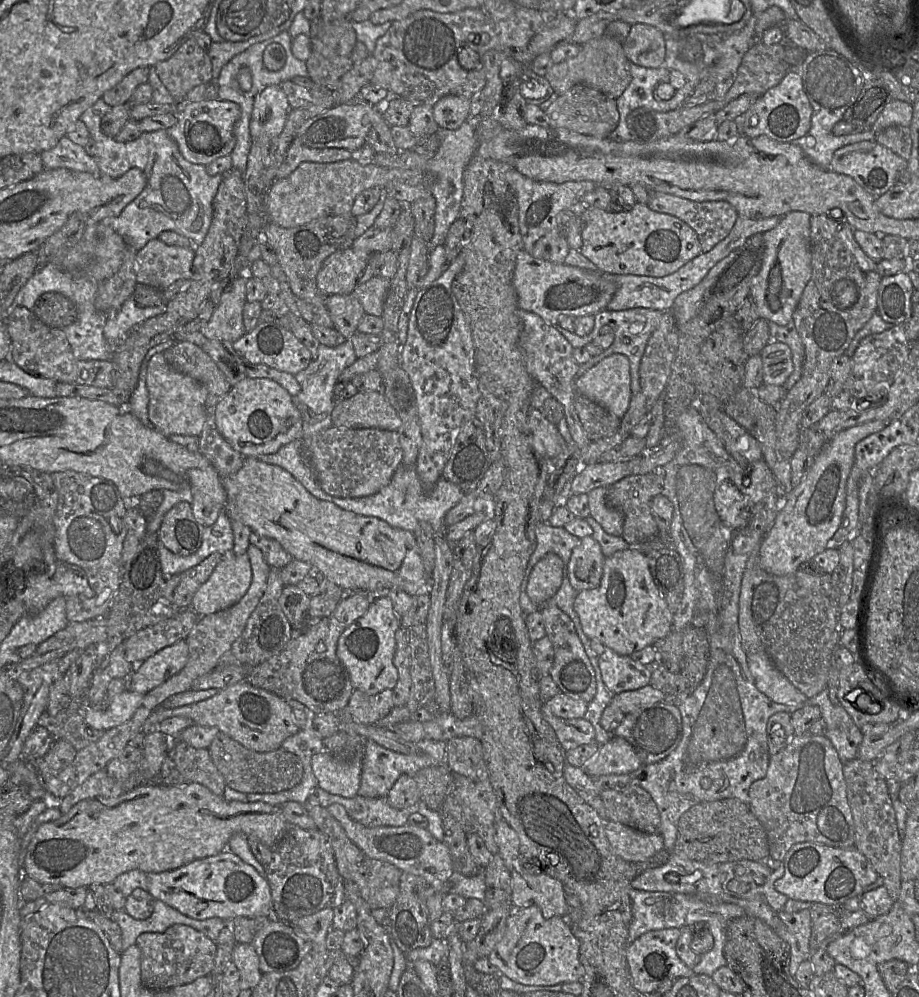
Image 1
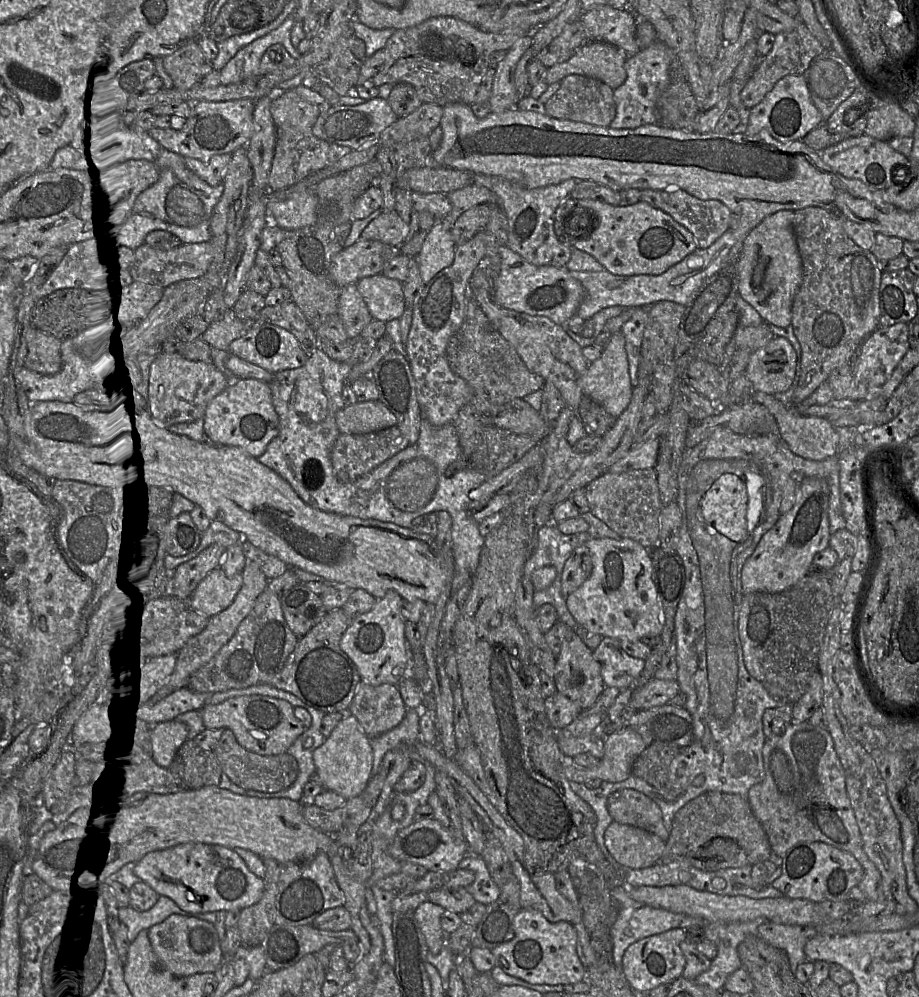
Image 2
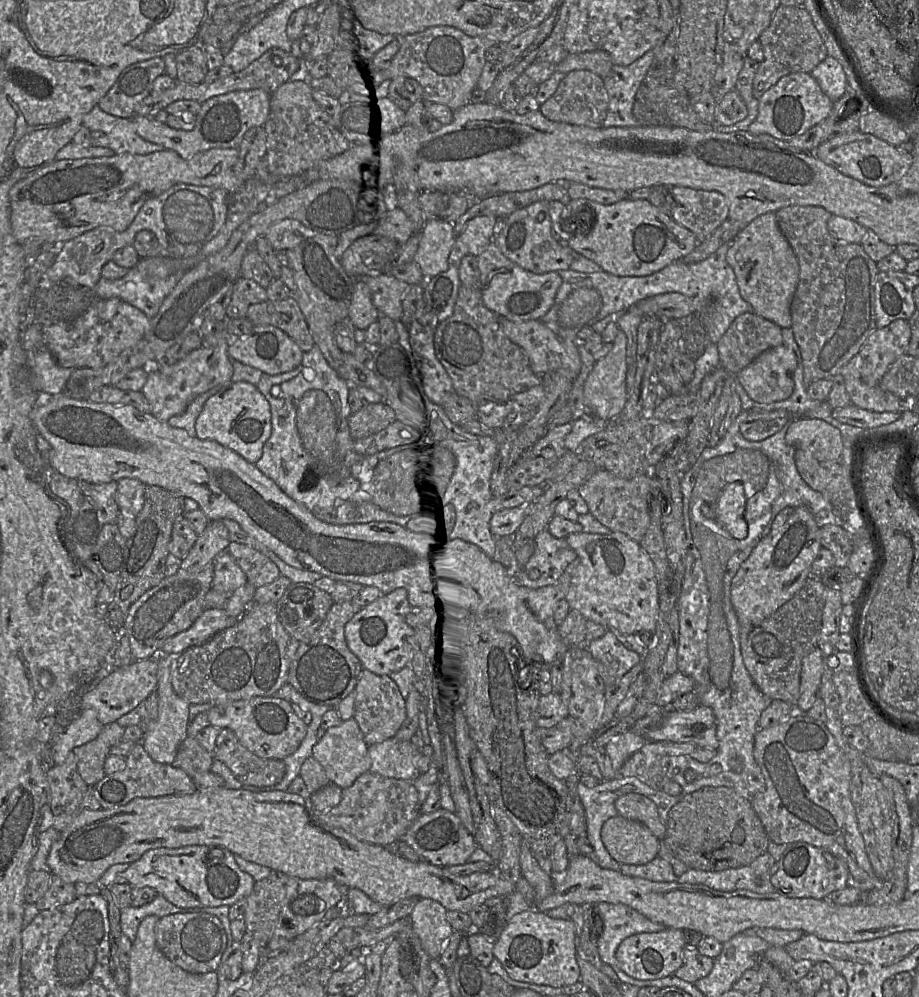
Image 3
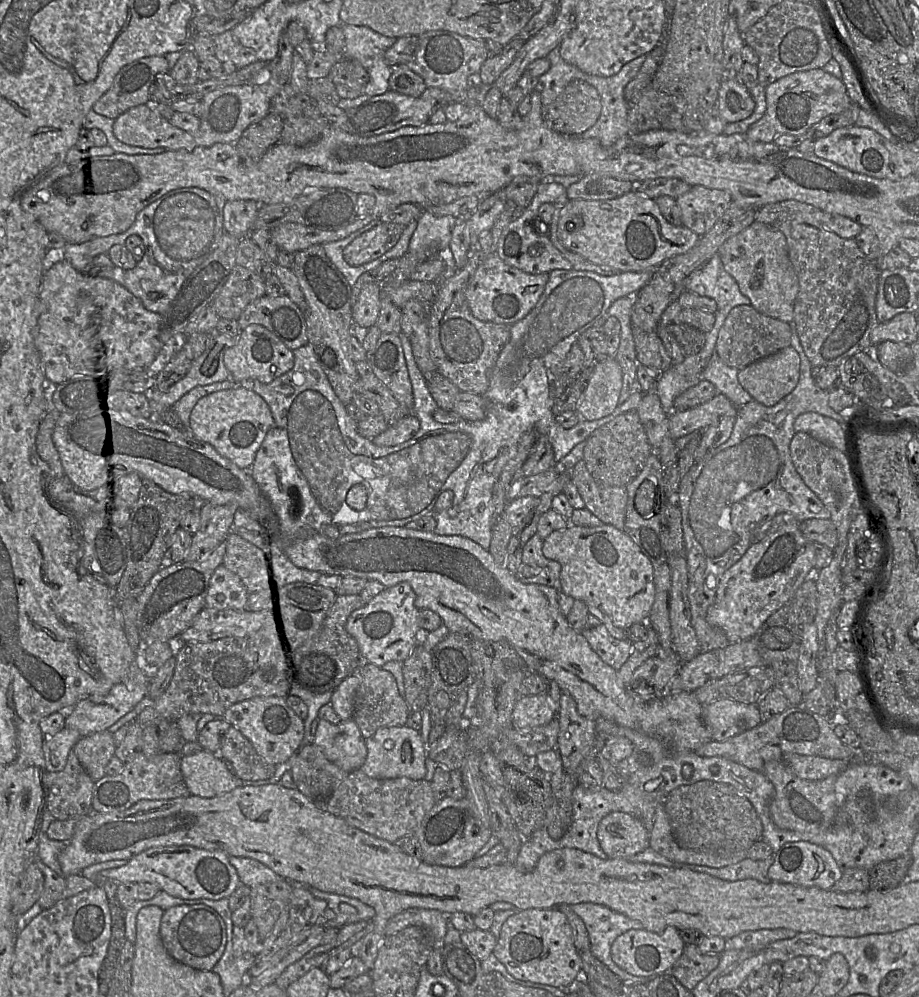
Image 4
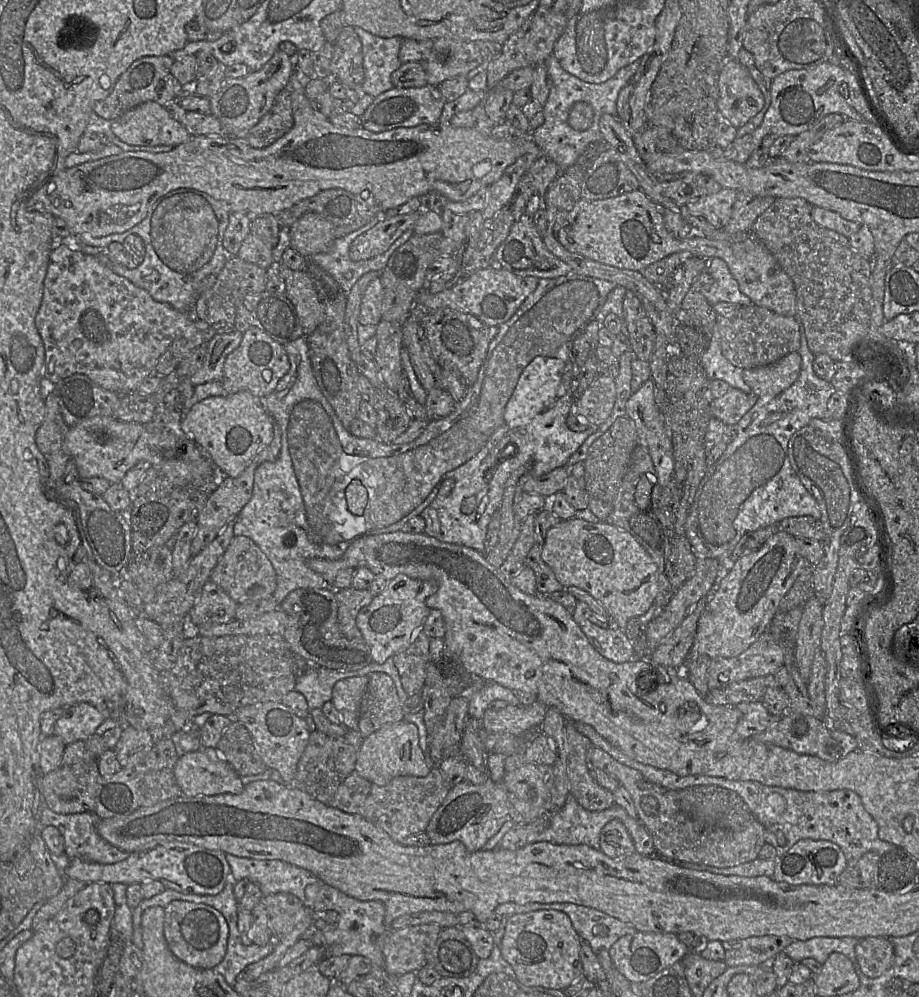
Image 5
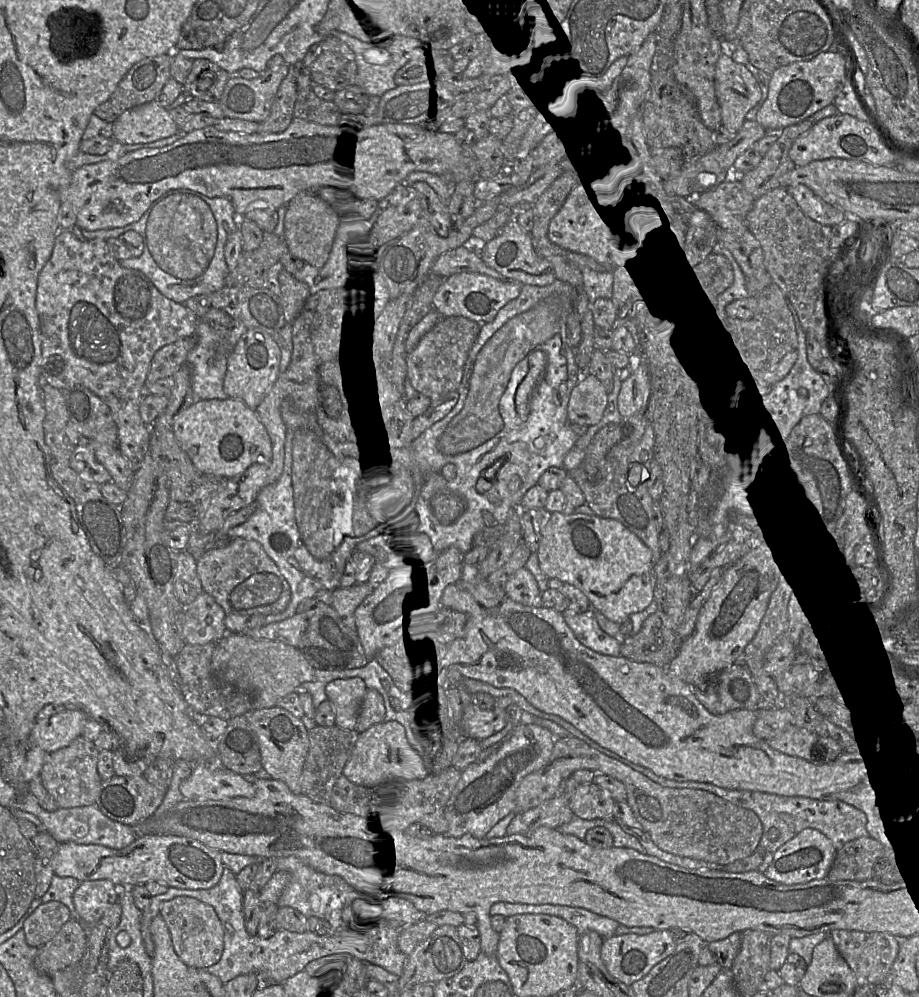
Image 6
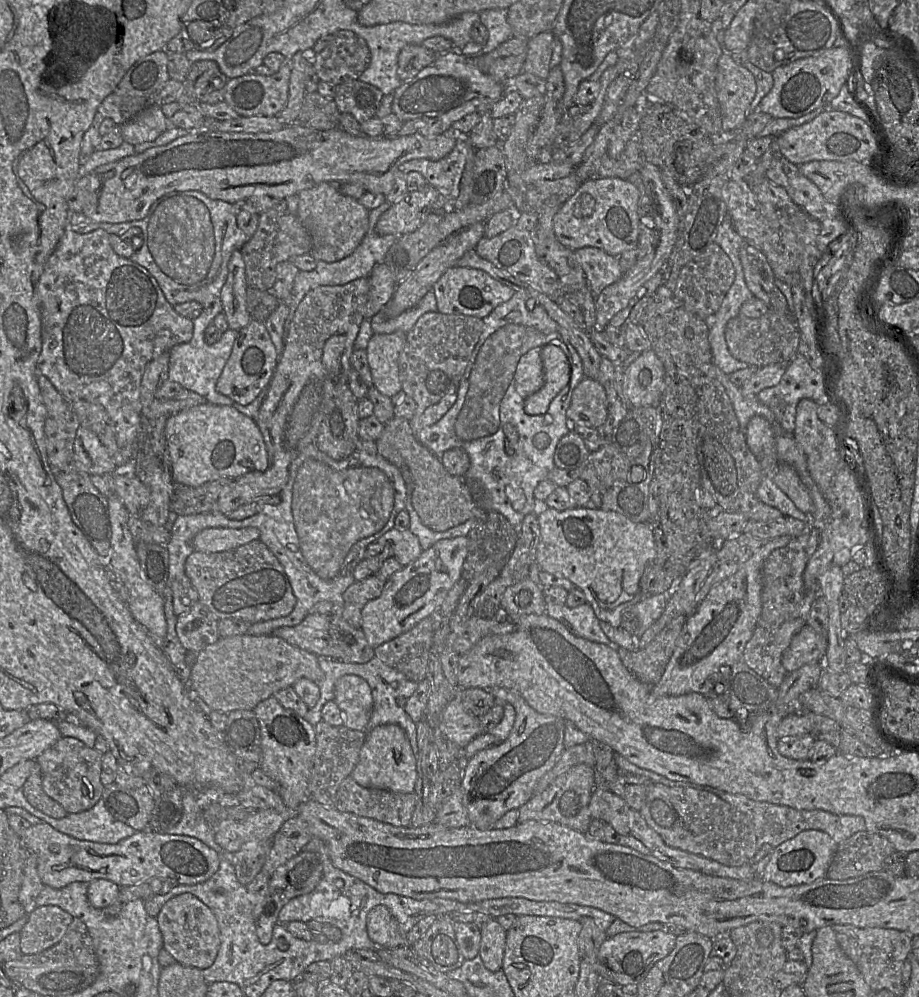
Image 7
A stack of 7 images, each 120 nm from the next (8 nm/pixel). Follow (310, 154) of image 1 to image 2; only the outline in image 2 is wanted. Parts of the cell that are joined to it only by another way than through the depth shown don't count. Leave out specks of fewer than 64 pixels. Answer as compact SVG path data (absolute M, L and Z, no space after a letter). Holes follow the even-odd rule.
M285 90L272 96L270 112L276 129L276 143L268 177L269 192L285 190L352 152L349 147L329 143L314 136L312 128L320 111L293 90Z

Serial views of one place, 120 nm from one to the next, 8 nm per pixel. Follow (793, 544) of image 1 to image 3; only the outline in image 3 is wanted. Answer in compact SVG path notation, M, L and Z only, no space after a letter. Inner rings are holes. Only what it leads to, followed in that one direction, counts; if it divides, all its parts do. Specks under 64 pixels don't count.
M806 506L796 507L783 525L757 544L732 579L731 604L739 624L758 624L789 601L811 575L812 562L821 547L812 513Z

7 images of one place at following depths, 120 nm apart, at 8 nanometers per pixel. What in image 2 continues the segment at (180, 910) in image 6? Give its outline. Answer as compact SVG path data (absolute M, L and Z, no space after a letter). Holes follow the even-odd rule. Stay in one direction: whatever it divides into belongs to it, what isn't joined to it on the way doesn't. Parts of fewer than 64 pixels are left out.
M170 915L148 929L148 938L160 966L176 977L213 973L223 958L215 927L193 916Z

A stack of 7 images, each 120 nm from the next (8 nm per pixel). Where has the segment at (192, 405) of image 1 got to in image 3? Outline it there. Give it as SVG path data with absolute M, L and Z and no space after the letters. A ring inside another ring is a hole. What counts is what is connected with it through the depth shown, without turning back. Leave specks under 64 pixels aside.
M219 342L215 346L201 345L173 365L159 367L157 362L153 362L141 390L150 405L151 414L160 421L167 421L182 414L198 395L231 382L233 367L227 349L228 342Z

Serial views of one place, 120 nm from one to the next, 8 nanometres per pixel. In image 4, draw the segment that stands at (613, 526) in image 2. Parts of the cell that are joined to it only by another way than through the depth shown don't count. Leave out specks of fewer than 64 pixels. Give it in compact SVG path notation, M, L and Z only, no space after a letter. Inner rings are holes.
M583 459L568 473L584 501L585 508L603 524L624 530L627 504L625 487L604 486L597 483L587 470Z

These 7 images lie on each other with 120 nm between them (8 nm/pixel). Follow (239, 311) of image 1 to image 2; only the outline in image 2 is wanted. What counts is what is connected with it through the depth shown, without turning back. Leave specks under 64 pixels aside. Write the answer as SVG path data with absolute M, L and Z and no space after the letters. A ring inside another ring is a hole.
M227 308L221 318L209 324L201 339L220 350L228 350L230 343L243 334L241 321L232 308Z

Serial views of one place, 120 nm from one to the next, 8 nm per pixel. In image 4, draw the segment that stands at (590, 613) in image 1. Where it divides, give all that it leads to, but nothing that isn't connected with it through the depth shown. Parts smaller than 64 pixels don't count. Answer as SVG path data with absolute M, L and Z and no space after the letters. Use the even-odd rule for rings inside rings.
M612 525L575 526L552 532L543 542L543 555L561 565L560 581L562 592L574 600L594 605L606 613L613 623L627 629L634 623L645 623L648 620L655 600L654 568L648 557L624 531Z

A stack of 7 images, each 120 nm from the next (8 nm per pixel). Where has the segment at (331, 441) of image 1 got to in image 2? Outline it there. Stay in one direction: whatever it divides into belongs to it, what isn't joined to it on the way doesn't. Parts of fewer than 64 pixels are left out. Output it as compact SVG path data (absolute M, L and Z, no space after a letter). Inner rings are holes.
M397 426L366 434L342 434L336 439L330 454L335 476L343 482L353 482L393 457L409 442Z

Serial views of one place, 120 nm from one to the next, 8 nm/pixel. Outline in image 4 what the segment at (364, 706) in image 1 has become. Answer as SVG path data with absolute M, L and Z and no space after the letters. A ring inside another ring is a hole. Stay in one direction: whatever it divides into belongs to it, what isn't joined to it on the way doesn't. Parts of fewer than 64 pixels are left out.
M363 663L359 669L361 683L355 694L354 721L364 739L370 738L382 727L401 727L406 725L409 707L399 694L395 677L371 663Z

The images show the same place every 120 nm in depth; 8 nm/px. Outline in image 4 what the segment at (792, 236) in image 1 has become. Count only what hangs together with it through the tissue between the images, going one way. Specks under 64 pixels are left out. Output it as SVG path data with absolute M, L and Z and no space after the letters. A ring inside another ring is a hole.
M754 221L745 230L729 238L717 254L725 271L735 279L740 292L758 312L789 324L794 321L794 302L799 282L782 233Z

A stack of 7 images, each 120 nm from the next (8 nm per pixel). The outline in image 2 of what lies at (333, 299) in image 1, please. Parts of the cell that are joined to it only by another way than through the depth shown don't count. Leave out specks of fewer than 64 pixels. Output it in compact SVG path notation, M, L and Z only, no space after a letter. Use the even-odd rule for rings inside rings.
M356 284L342 288L338 299L337 315L342 320L350 341L360 337L364 327L373 319Z

